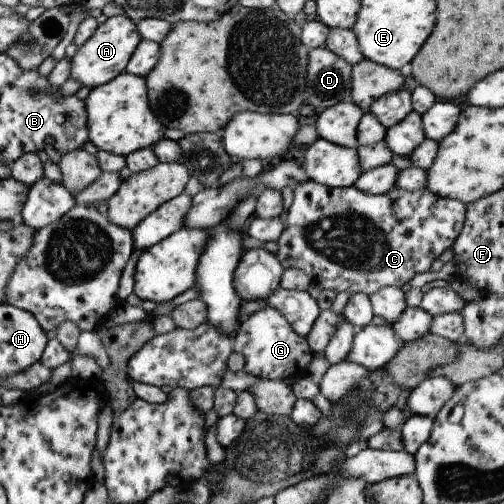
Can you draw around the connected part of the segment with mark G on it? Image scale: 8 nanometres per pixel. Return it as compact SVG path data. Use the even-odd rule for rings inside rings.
M266 304L250 314L247 320L240 321L232 340L232 350L243 355L243 371L258 376L263 381L283 378L297 381L306 376L306 366L313 352L308 347L305 337L295 334L285 317L272 306Z

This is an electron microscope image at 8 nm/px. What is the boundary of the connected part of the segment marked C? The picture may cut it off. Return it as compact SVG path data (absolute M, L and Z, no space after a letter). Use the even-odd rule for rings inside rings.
M307 180L293 188L291 205L287 208L287 228L277 243L277 260L283 269L303 271L313 283L333 292L363 293L367 296L387 287L401 288L413 274L429 270L431 262L447 248L461 230L466 205L458 200L434 195L427 188L407 192L393 187L387 195L372 195L350 187L326 187Z

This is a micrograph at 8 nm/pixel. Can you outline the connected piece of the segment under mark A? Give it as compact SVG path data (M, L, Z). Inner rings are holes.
M125 15L107 17L107 20L94 30L94 33L69 58L71 69L69 78L81 82L82 86L91 88L102 85L124 71L135 47L142 38L137 32L136 24Z

